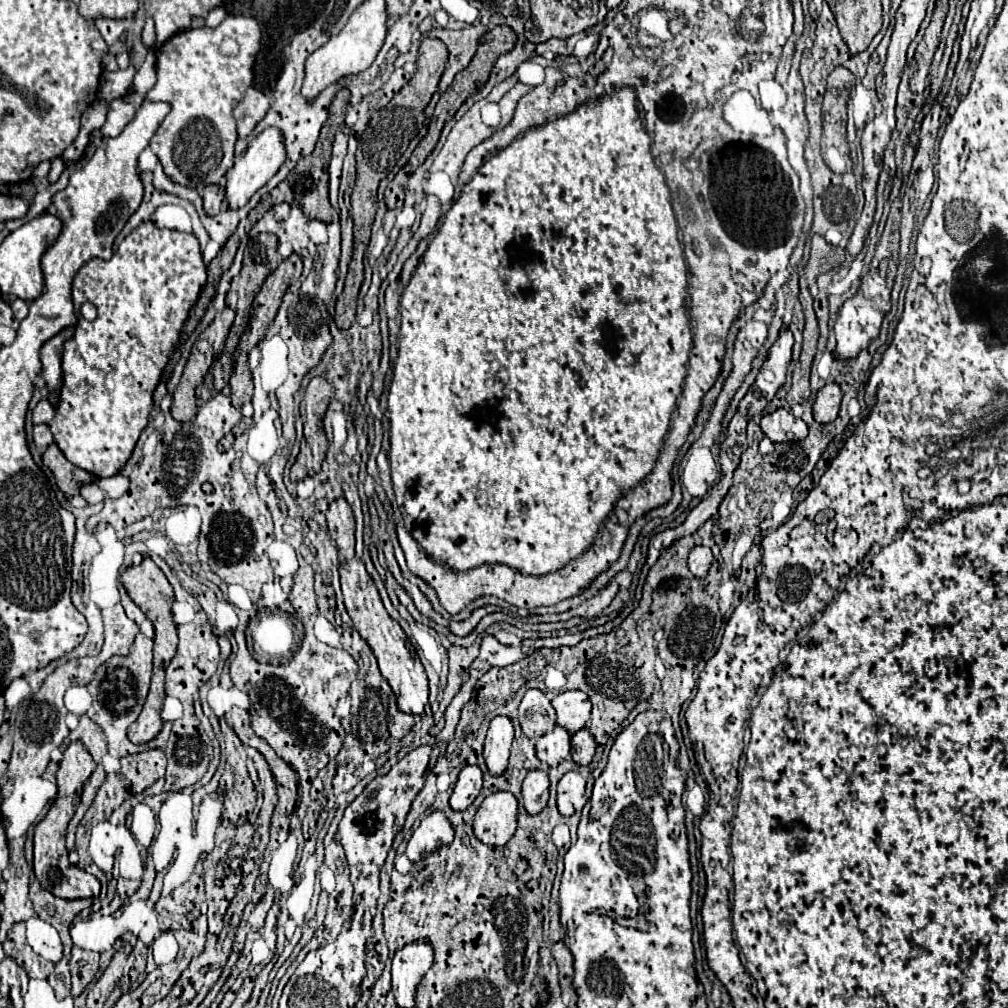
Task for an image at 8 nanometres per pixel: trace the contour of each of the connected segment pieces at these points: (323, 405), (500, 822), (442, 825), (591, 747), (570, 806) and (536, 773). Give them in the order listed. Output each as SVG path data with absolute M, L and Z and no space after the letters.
M314 377L304 393L302 405L304 405L304 439L314 455L314 465L322 463L326 455L326 435L322 427L322 417L328 409L332 395L332 385L324 377Z
M498 791L484 799L474 817L474 835L486 845L504 847L516 831L518 803L510 791Z
M432 811L426 819L422 819L420 827L412 833L406 847L406 857L410 861L418 861L420 855L432 853L438 847L452 843L452 839L454 839L454 829L448 817L442 811Z
M584 727L580 731L576 731L572 735L572 759L578 763L578 765L588 765L594 757L594 751L596 751L596 741L594 741L594 735Z
M568 771L558 781L558 811L562 815L574 815L582 811L582 807L586 805L584 787L586 779L578 771Z
M534 769L526 775L522 783L522 799L528 815L536 815L546 807L548 787L550 787L550 779L544 769Z

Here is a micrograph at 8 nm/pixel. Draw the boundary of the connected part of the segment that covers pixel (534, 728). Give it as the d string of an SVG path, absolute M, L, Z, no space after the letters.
M528 689L520 703L520 725L522 733L530 739L538 739L550 733L556 725L556 713L550 699L540 689Z

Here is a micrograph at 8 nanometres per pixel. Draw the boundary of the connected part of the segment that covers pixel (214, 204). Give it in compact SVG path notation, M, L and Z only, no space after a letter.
M206 185L204 187L202 199L204 199L204 209L206 209L208 215L220 211L220 205L222 205L224 195L226 195L226 191L222 187L218 187L218 185Z

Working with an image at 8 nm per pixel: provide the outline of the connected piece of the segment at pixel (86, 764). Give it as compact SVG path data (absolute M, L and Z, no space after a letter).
M72 741L66 747L64 759L58 765L58 773L56 773L58 795L56 795L48 815L34 829L34 873L36 873L36 879L40 881L40 885L44 885L44 889L52 891L56 897L62 897L62 899L94 897L92 875L78 869L76 865L68 863L68 851L66 851L66 843L64 843L68 821L72 819L72 815L80 803L82 785L90 777L94 767L96 767L96 763L92 761L92 757L88 757L86 747L80 741Z

